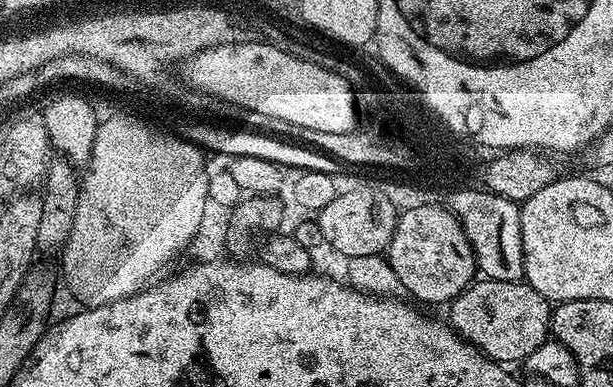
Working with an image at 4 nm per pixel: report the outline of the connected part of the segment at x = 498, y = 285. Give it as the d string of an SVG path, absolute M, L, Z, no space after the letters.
M486 277L465 288L449 304L449 326L482 355L500 365L522 364L551 335L552 304L524 281L506 283Z

